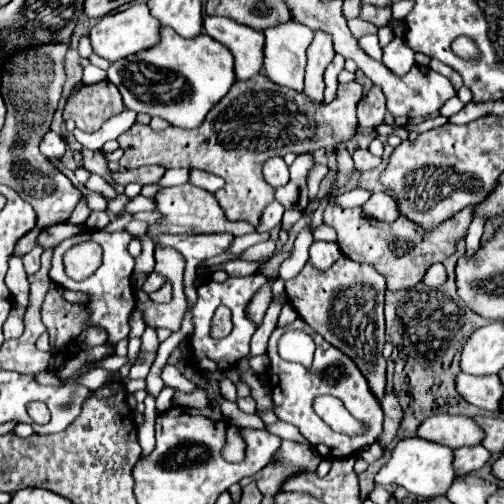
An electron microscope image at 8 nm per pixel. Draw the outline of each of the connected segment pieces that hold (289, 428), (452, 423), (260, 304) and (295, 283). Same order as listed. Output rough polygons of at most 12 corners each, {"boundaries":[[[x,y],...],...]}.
{"boundaries":[[[277,422],[269,432],[281,440],[307,444],[301,432],[293,424]],[[433,414],[419,438],[449,446],[477,446],[483,432],[469,416]],[[273,282],[253,296],[249,314],[255,324],[263,320],[263,314],[273,298]],[[341,256],[285,282],[299,316],[385,396],[385,278]]]}

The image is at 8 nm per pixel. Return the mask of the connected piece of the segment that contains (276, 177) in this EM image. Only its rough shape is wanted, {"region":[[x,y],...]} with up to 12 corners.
{"region":[[269,158],[263,176],[273,188],[289,182],[283,158]]}

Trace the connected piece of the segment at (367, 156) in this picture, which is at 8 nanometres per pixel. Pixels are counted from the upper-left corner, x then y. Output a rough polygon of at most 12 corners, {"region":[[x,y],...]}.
{"region":[[357,148],[353,162],[357,172],[377,168],[381,158]]}

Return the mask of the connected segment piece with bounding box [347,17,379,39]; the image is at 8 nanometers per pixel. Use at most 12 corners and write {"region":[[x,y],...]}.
{"region":[[359,17],[347,24],[357,39],[368,34],[377,34],[379,28]]}

